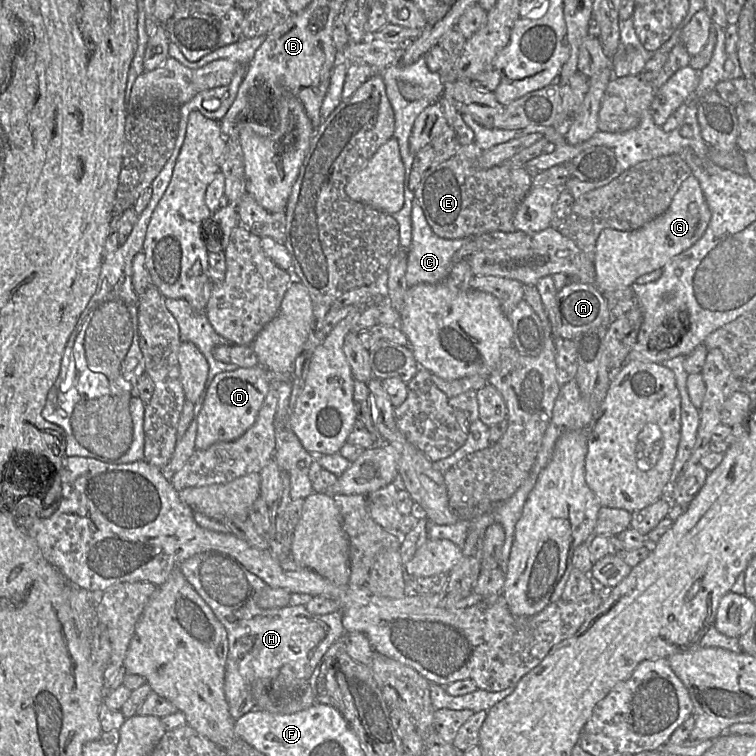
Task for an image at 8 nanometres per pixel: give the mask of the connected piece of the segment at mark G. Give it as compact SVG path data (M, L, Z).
M691 175L683 181L662 215L636 230L605 229L600 233L594 258L596 286L601 291L630 288L637 278L663 268L671 258L694 245L704 234L710 219L711 212L699 181Z

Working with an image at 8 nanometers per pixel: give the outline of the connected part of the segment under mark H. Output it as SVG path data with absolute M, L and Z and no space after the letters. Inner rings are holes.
M213 551L200 553L180 563L178 568L227 631L229 649L224 691L234 720L256 708L252 692L252 685L255 680L274 679L283 666L291 668L301 680L311 679L327 650L346 633L342 624L343 614L341 610L322 615L310 613L305 605L288 605L275 609L259 607L255 601L255 595L266 584L238 561L225 554Z

